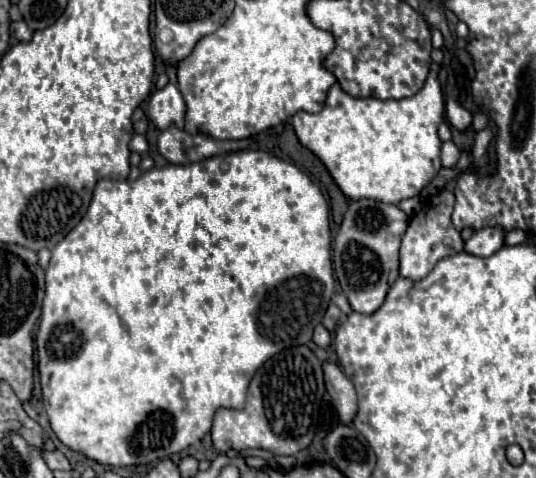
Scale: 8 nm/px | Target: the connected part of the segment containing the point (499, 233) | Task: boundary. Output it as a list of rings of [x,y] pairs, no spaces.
[[[480,229],[474,233],[472,239],[466,241],[464,249],[472,255],[478,257],[490,257],[492,253],[496,253],[502,245],[504,245],[504,237],[506,237],[506,229]]]

